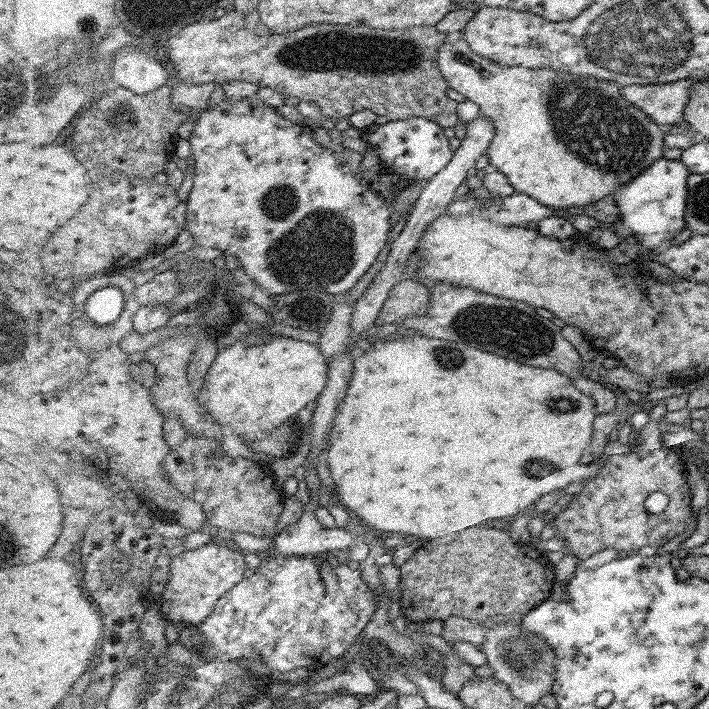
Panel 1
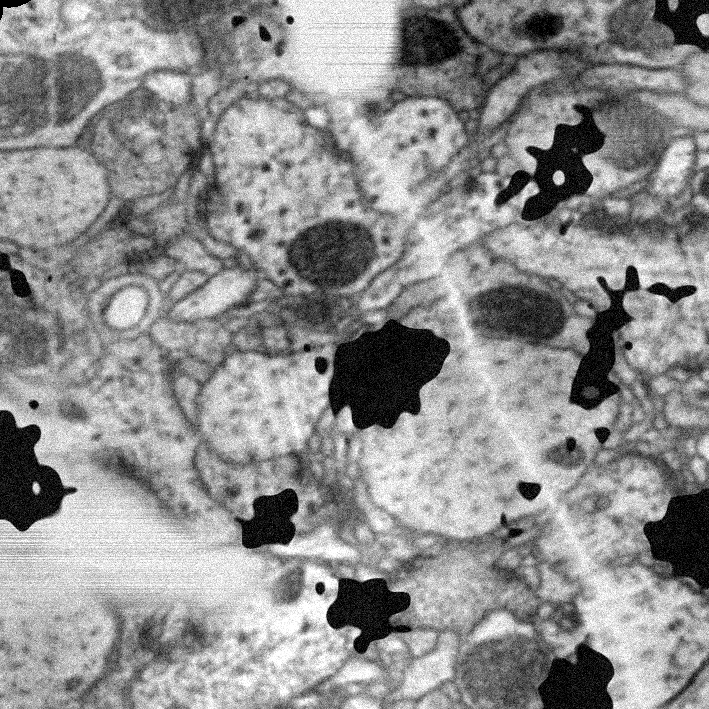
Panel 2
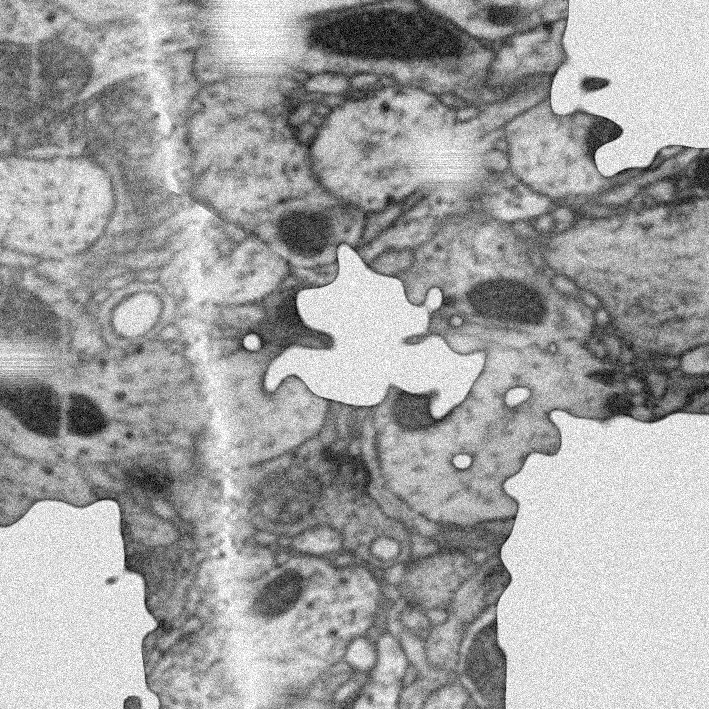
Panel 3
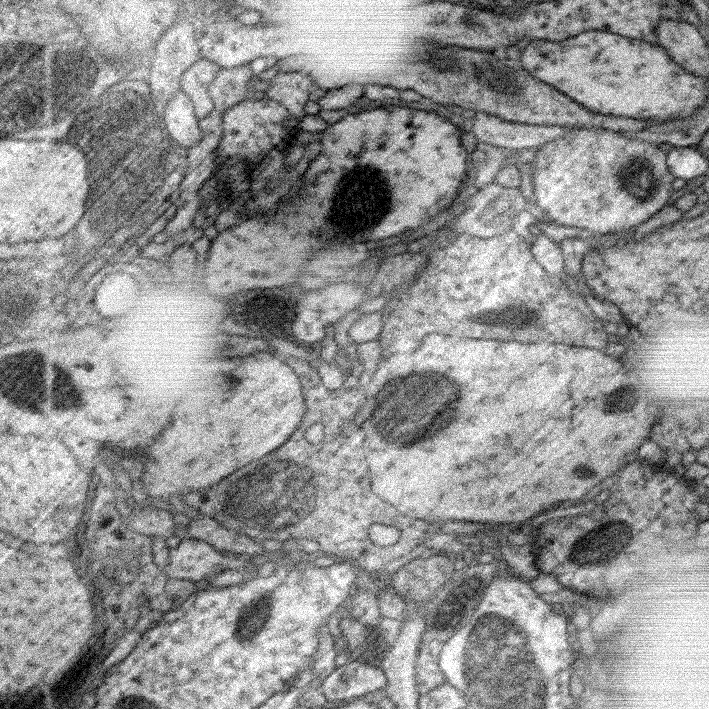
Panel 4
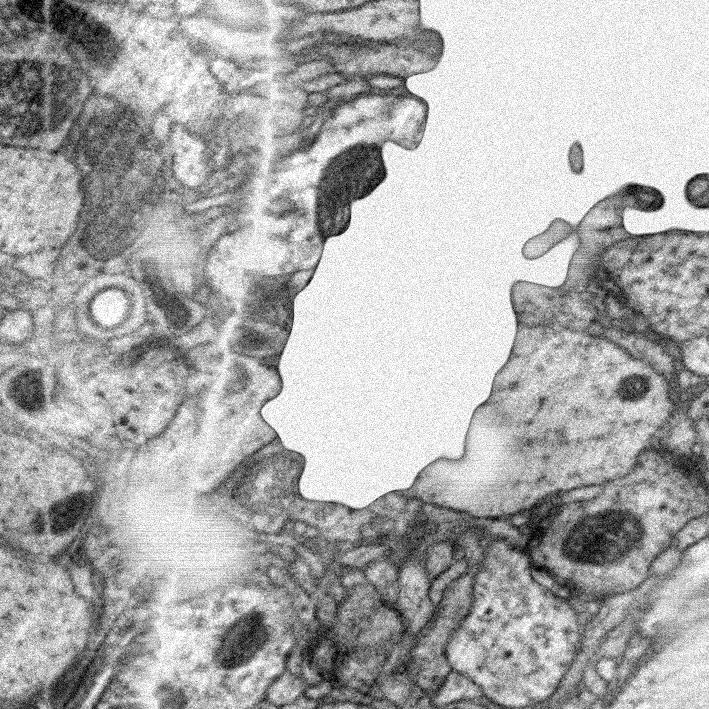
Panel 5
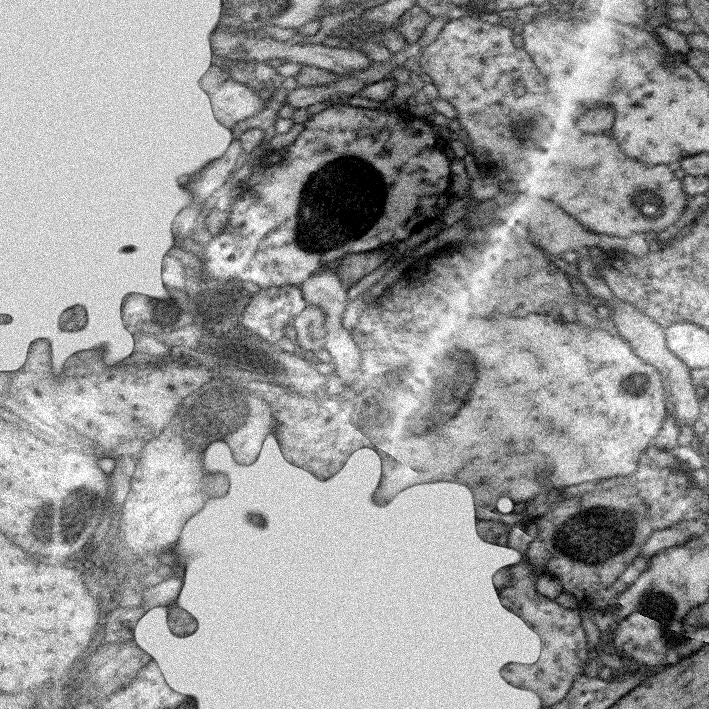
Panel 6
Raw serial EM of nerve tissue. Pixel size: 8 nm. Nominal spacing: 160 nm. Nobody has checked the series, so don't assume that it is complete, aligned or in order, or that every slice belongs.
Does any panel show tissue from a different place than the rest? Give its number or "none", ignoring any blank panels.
none

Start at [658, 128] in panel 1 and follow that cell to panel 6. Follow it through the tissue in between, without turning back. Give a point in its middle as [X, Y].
[609, 194]

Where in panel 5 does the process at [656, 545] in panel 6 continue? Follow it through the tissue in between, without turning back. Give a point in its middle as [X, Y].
[699, 529]

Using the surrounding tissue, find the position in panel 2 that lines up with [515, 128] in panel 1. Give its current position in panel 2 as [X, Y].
[529, 111]

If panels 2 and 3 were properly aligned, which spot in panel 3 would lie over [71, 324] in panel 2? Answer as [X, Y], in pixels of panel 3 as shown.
[83, 333]

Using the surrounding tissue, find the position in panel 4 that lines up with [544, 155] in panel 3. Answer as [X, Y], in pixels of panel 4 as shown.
[560, 172]

